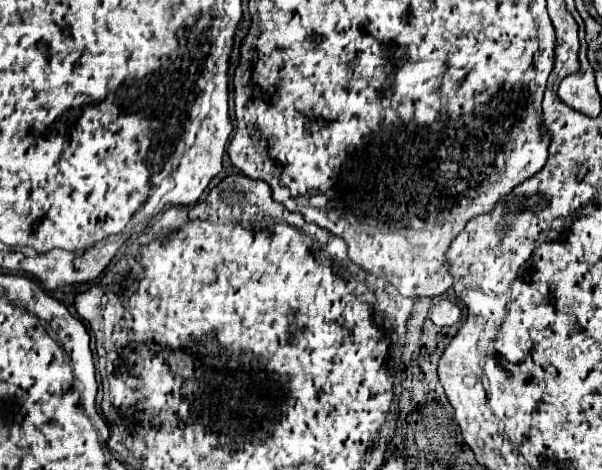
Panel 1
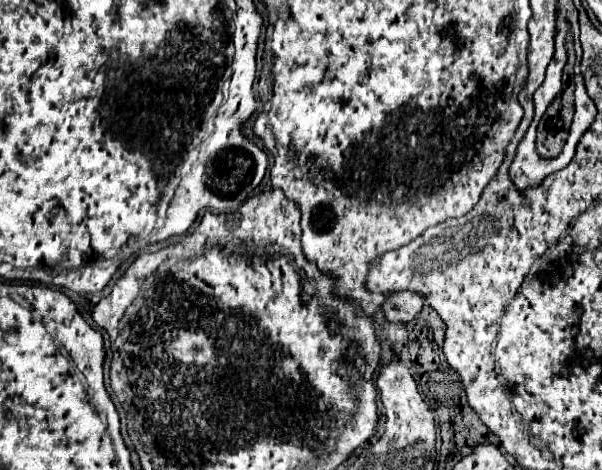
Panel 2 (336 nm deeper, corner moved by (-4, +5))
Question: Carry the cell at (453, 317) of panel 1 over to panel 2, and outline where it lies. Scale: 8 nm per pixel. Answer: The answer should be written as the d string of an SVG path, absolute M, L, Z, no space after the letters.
M403 290L403 292L395 292L387 300L387 304L383 304L383 312L389 322L411 322L421 314L423 304L425 304L423 294Z

